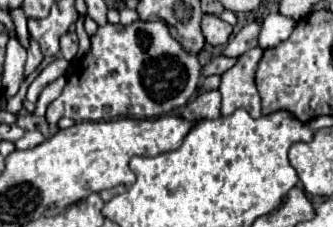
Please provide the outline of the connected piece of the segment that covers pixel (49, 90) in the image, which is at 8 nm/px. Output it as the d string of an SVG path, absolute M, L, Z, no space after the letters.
M58 77L56 81L52 81L52 83L40 93L40 97L38 97L38 101L36 101L36 109L34 109L32 115L42 117L42 115L46 113L46 107L48 107L48 105L62 93L64 85L66 85L66 77Z

